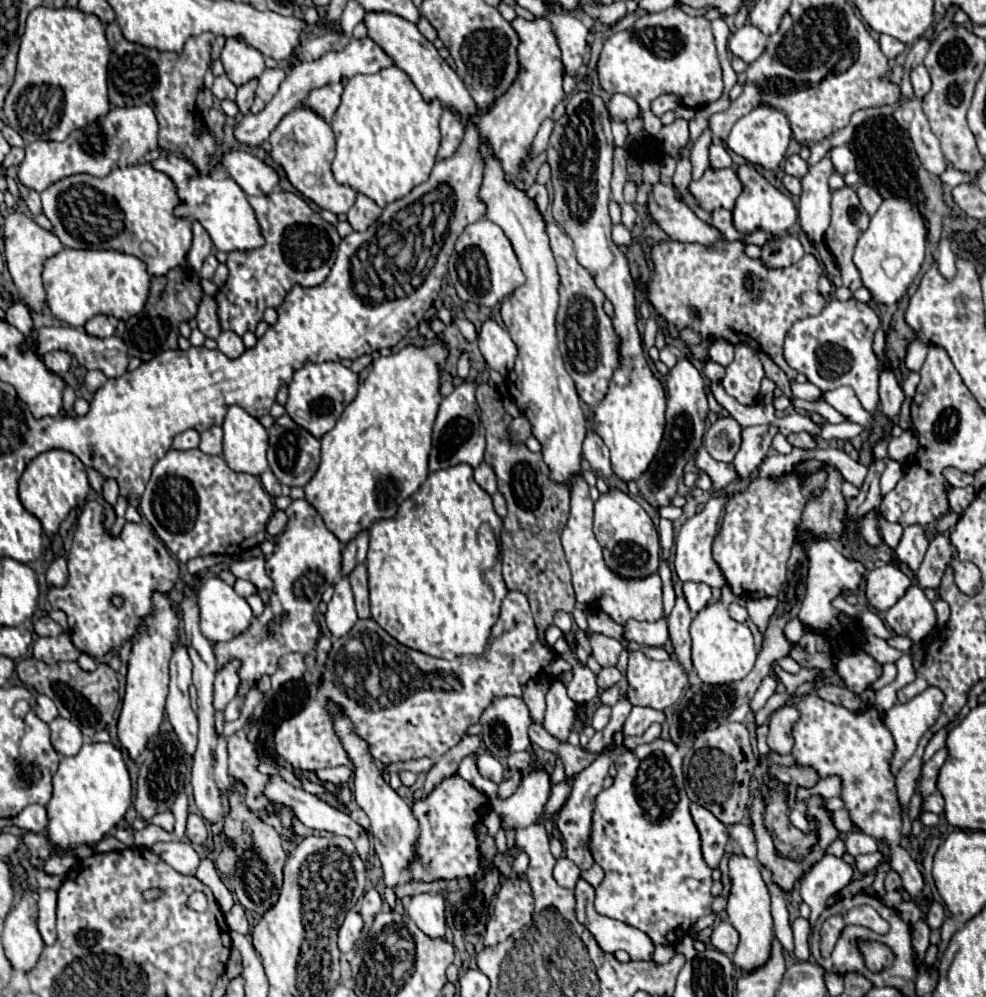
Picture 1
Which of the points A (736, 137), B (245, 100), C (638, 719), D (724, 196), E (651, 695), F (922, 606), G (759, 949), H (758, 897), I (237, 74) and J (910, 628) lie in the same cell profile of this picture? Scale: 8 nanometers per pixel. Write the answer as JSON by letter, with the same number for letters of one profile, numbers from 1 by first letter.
{"A":1,"B":2,"C":3,"D":4,"E":5,"F":6,"G":7,"H":7,"I":8,"J":6}

